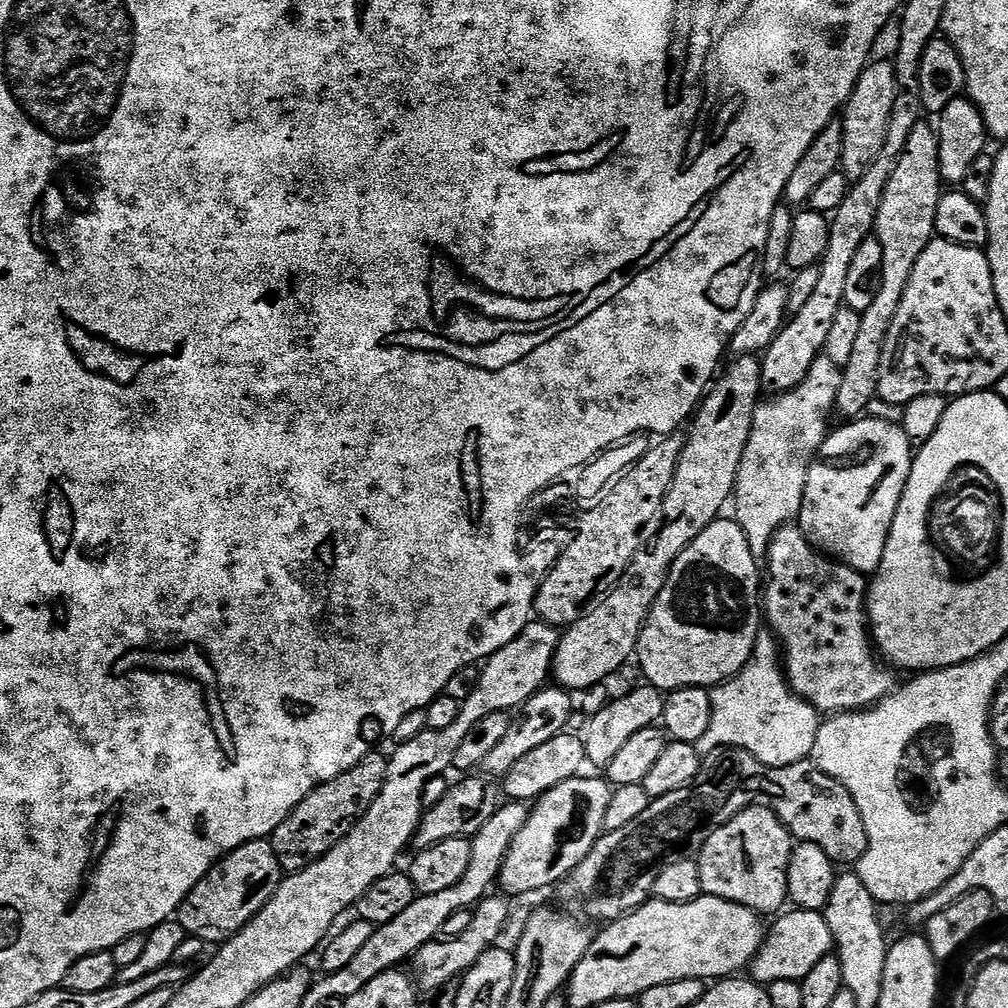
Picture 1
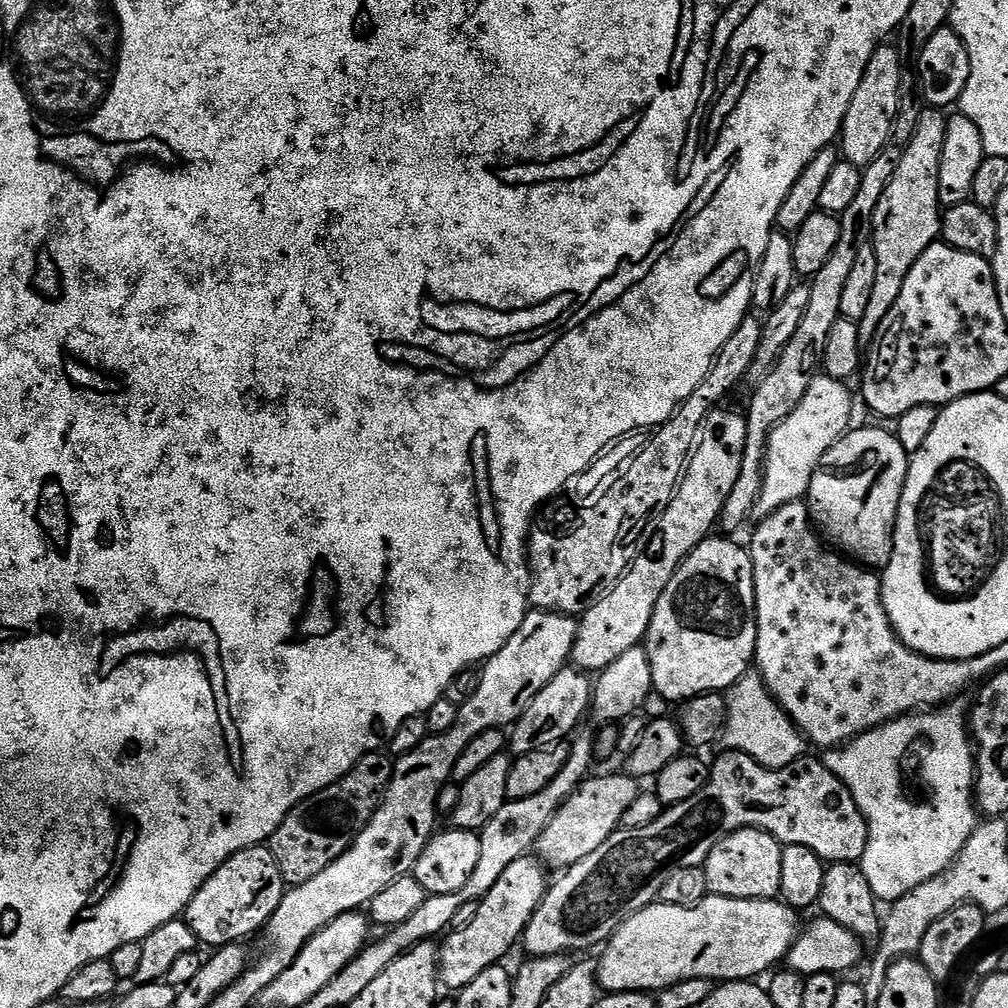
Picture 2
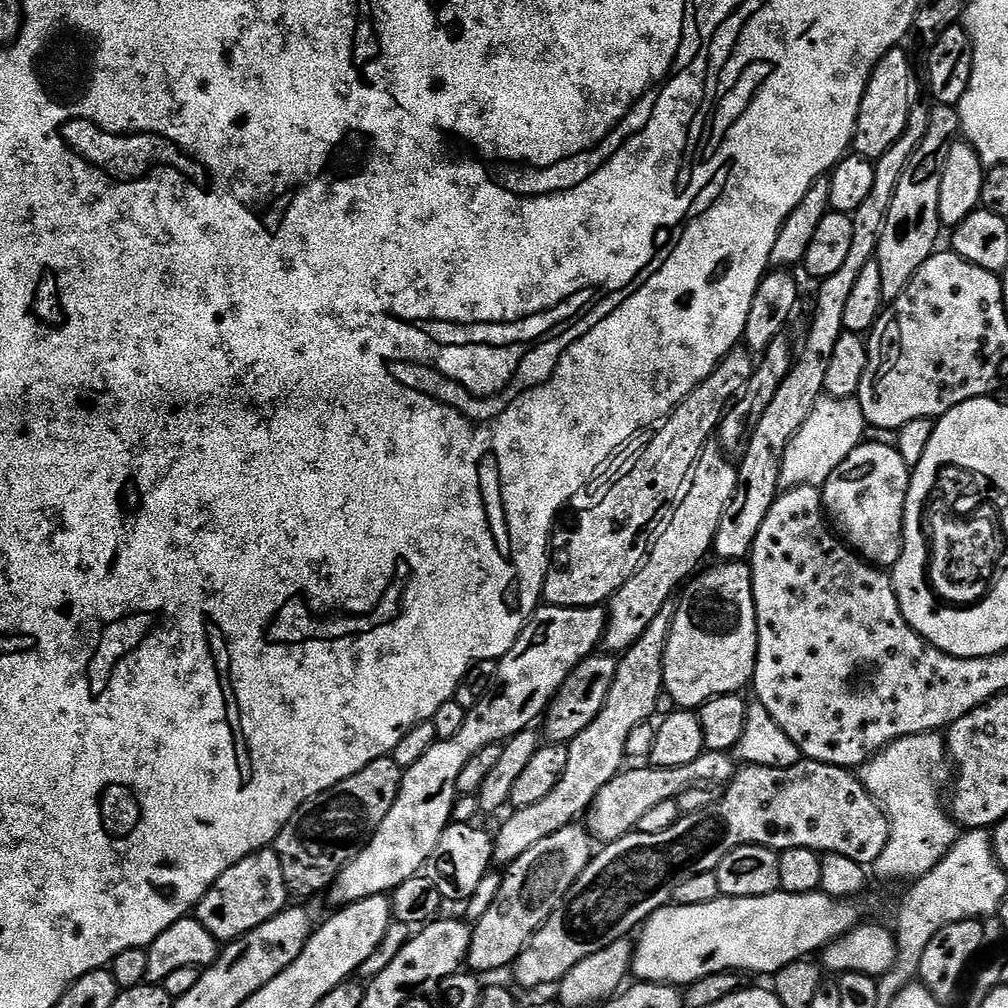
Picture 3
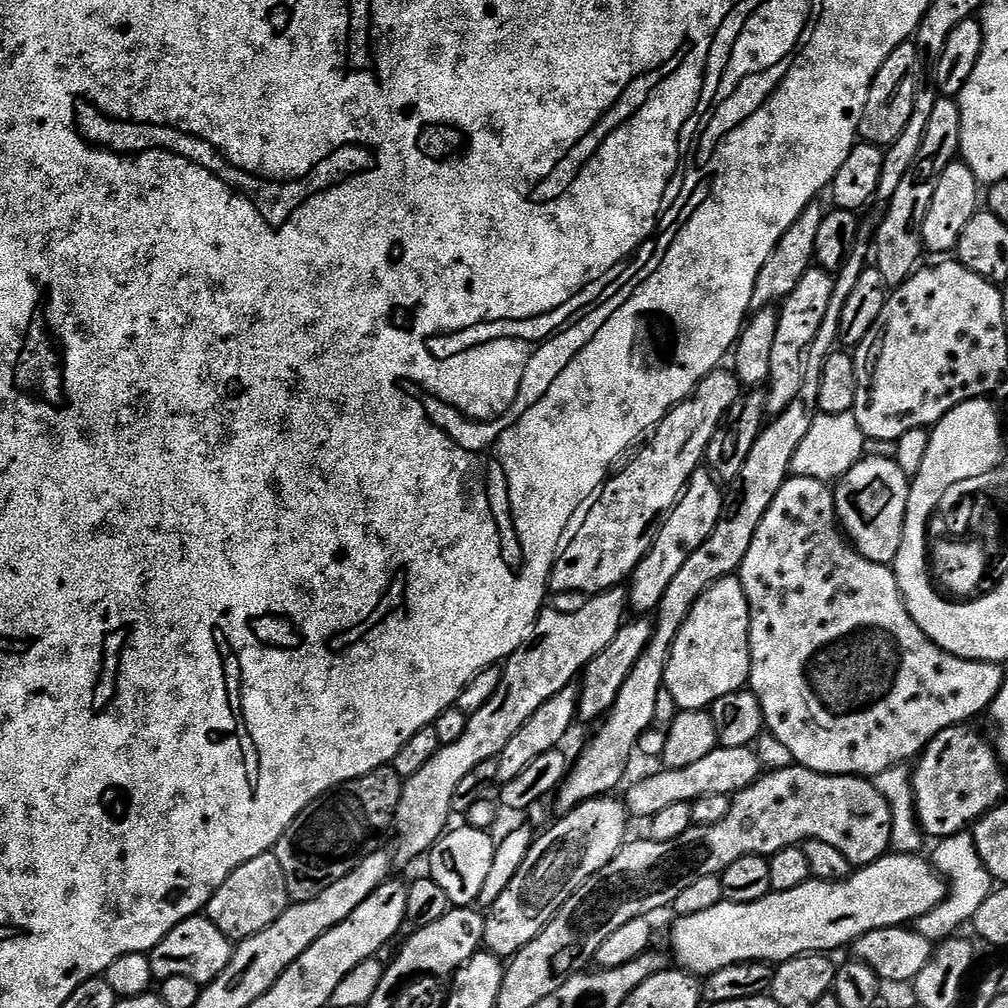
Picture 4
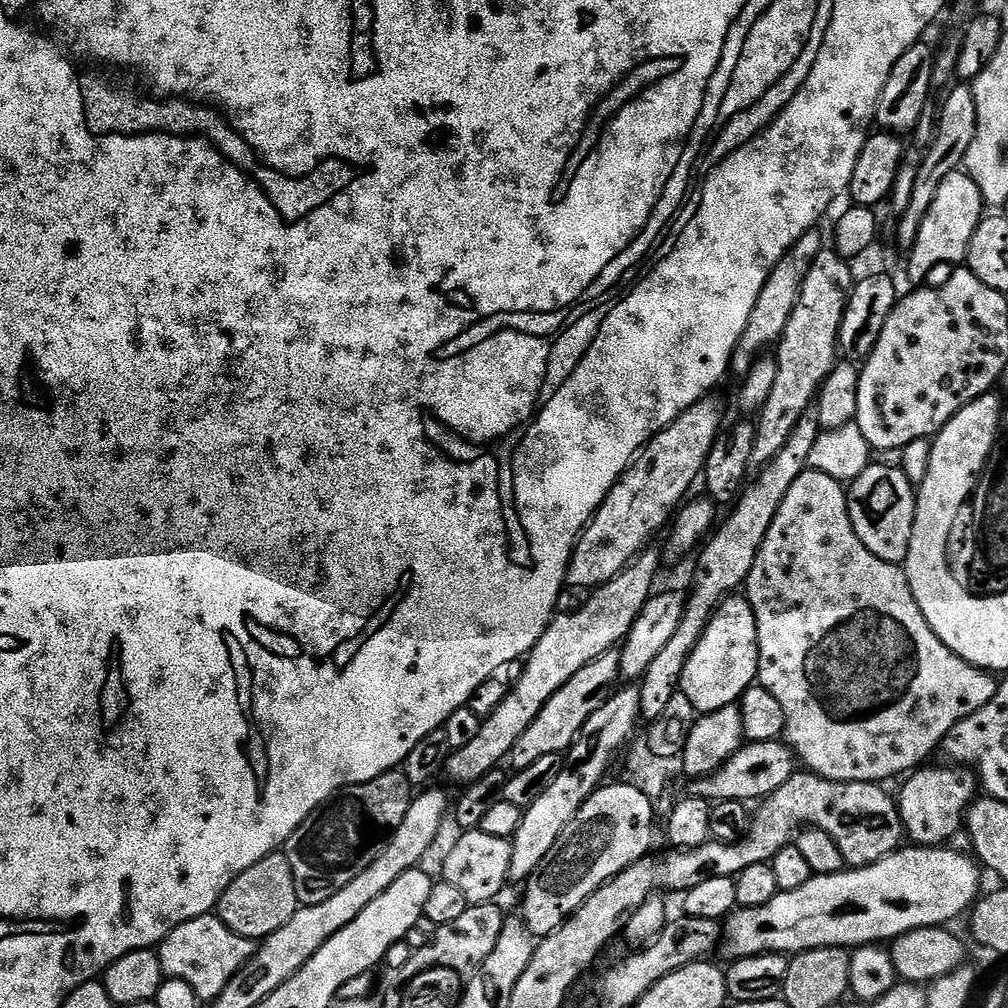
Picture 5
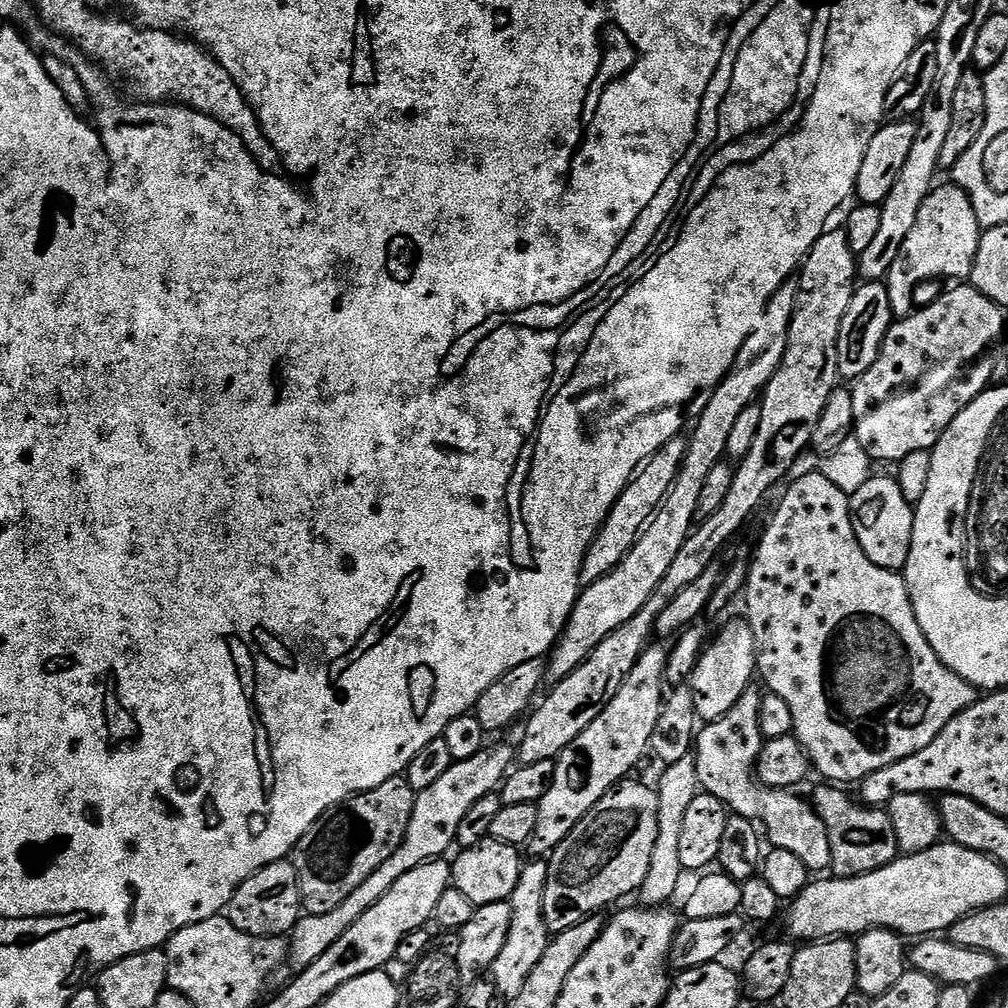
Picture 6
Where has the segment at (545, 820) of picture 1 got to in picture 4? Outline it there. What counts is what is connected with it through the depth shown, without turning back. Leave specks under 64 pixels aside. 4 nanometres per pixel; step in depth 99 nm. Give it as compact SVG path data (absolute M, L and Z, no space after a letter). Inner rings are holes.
M718 746L706 754L706 758L701 758L699 762L693 762L691 766L685 768L664 768L659 770L653 776L648 776L645 780L640 780L626 795L626 807L633 817L645 816L651 818L658 814L658 810L666 810L666 806L675 804L691 804L694 800L701 800L707 796L730 796L746 790L755 783L762 775L762 761L755 747L746 748L725 748Z

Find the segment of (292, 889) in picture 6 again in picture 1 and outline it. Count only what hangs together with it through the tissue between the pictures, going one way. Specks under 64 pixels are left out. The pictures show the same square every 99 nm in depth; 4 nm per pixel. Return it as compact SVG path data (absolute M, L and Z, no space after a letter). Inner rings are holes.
M271 839L251 840L238 850L222 857L216 865L186 894L174 919L188 936L204 941L208 946L219 946L238 934L274 898L282 879L278 854L274 854Z

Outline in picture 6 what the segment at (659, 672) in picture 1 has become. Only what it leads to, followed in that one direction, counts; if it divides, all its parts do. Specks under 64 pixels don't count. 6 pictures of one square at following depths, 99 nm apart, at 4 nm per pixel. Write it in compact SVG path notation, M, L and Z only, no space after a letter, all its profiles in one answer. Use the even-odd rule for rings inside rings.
M747 619L730 621L717 634L716 641L713 644L711 641L701 652L700 660L692 672L690 685L697 717L704 722L722 718L722 714L726 714L734 706L734 702L742 698L757 672L754 630L748 625Z

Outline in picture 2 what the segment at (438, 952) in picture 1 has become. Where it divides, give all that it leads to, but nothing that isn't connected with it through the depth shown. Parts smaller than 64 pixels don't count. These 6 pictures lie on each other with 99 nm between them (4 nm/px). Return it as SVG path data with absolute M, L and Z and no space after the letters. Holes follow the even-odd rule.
M532 854L518 858L518 862L510 862L510 866L506 866L506 874L502 874L502 878L498 878L498 882L494 882L494 886L484 895L484 899L480 901L478 914L474 914L474 922L470 922L470 926L462 926L461 928L449 931L443 937L443 940L445 939L444 945L441 943L438 948L440 954L439 983L443 987L445 984L448 988L459 990L470 986L470 982L474 982L474 978L478 978L478 974L482 974L482 970L490 970L497 967L503 961L500 959L515 944L517 947L521 943L530 918L536 913L536 908L544 900L544 895L548 893L550 875L548 876L547 871L549 872L549 869Z

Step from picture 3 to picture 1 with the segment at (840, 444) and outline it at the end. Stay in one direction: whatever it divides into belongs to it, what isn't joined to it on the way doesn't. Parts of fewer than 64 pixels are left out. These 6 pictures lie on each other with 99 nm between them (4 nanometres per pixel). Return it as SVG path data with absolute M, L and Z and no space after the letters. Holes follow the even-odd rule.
M821 354L810 366L797 388L773 395L768 398L772 400L765 399L756 405L750 438L746 442L746 450L742 450L742 462L738 462L734 518L738 526L742 526L742 534L746 534L746 542L750 542L750 554L754 554L757 562L767 557L768 547L778 529L791 525L799 517L808 471L830 431L828 419L834 416L841 371L838 365L830 362L830 358Z

